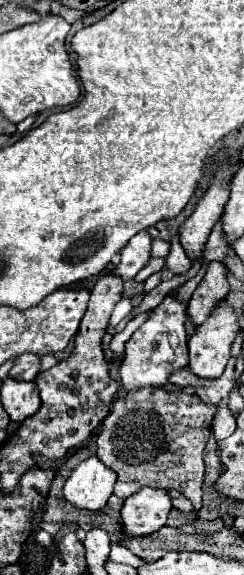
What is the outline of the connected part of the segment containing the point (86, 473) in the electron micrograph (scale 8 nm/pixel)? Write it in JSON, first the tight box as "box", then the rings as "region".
{"box":[63,455,115,511],"region":[[[95,455],[79,463],[69,475],[63,495],[69,503],[79,509],[99,511],[107,505],[107,499],[113,495],[115,471],[105,467]]]}

